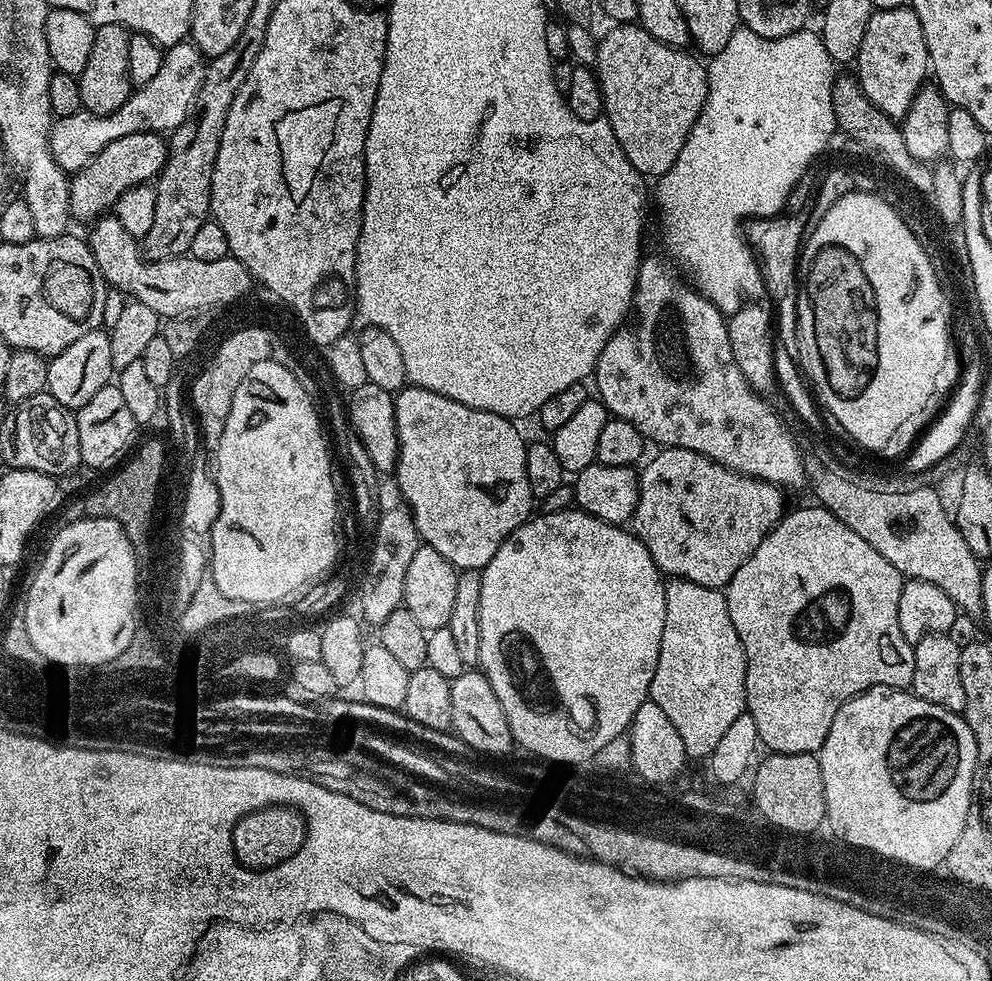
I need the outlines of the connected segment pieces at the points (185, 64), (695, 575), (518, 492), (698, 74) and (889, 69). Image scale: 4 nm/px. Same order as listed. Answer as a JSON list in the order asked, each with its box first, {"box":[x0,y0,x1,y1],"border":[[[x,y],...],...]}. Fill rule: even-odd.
[{"box":[48,42,206,174],"border":[[[181,42],[171,45],[164,53],[162,70],[150,78],[150,82],[139,85],[118,110],[114,110],[105,116],[99,116],[93,112],[80,111],[78,114],[61,116],[52,125],[52,133],[48,141],[54,162],[69,174],[75,174],[110,142],[118,142],[118,138],[126,138],[126,134],[135,132],[158,132],[161,134],[171,134],[188,117],[188,111],[192,108],[194,98],[204,81],[204,70],[206,67],[206,57],[204,53],[198,51],[195,44],[191,42]]]},{"box":[630,447,785,589],"border":[[[661,447],[657,452],[660,453],[638,472],[640,497],[630,521],[631,531],[639,536],[646,550],[650,550],[650,558],[654,558],[665,577],[698,582],[698,586],[707,588],[723,589],[730,578],[734,578],[738,566],[742,566],[742,562],[754,554],[765,534],[785,515],[785,493],[779,484],[744,476],[734,468],[715,464],[694,450]]]},{"box":[394,386,534,570],"border":[[[404,386],[399,393],[395,393],[394,399],[394,418],[398,428],[398,442],[400,443],[400,453],[398,454],[398,462],[394,479],[400,487],[400,492],[404,495],[403,503],[411,512],[416,529],[420,535],[421,541],[427,547],[438,550],[438,554],[442,554],[442,558],[446,558],[458,570],[482,570],[490,562],[490,558],[494,558],[494,554],[498,554],[498,550],[502,546],[502,542],[511,534],[518,526],[522,526],[533,515],[532,503],[534,497],[530,490],[530,482],[526,478],[526,440],[520,437],[520,432],[513,421],[507,420],[505,416],[498,414],[490,414],[486,410],[474,410],[470,406],[462,406],[462,402],[454,402],[450,398],[446,398],[442,394],[434,394],[434,390],[426,390],[415,386]]]},{"box":[596,23,708,178],"border":[[[639,23],[616,24],[600,40],[596,48],[596,79],[600,81],[604,99],[604,116],[614,130],[614,138],[622,146],[626,158],[645,178],[659,178],[678,162],[678,153],[686,146],[686,138],[706,102],[708,70],[688,50],[671,48],[654,38]]]},{"box":[854,6,930,122],"border":[[[911,6],[895,8],[894,10],[873,11],[870,22],[866,26],[866,38],[862,38],[862,46],[854,61],[854,76],[859,81],[866,98],[882,110],[895,122],[903,121],[910,110],[910,102],[914,102],[916,91],[925,87],[930,76],[926,38],[922,34],[922,22],[918,22],[918,14]]]}]

